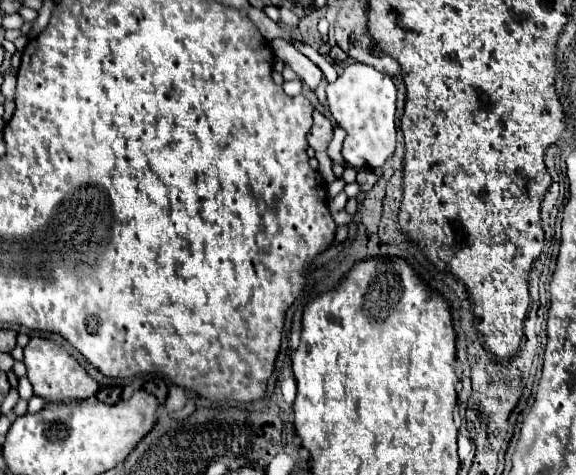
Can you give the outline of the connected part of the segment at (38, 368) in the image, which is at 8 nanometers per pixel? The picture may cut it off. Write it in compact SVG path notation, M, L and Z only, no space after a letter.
M33 336L29 344L25 346L25 366L27 376L33 384L33 390L37 396L45 398L47 402L65 402L75 398L89 398L99 390L99 384L85 372L85 368L55 340Z

